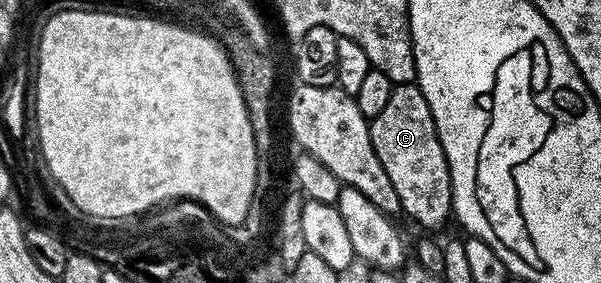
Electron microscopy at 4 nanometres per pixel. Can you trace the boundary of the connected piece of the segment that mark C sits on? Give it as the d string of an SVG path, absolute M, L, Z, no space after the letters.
M418 83L397 84L392 87L389 102L381 114L377 114L369 124L373 150L385 170L389 174L389 182L393 182L393 190L397 190L399 207L402 215L416 220L423 228L439 228L453 216L451 206L451 171L445 158L445 150L439 141L439 132L435 129L435 119L429 110L429 102L419 89Z

